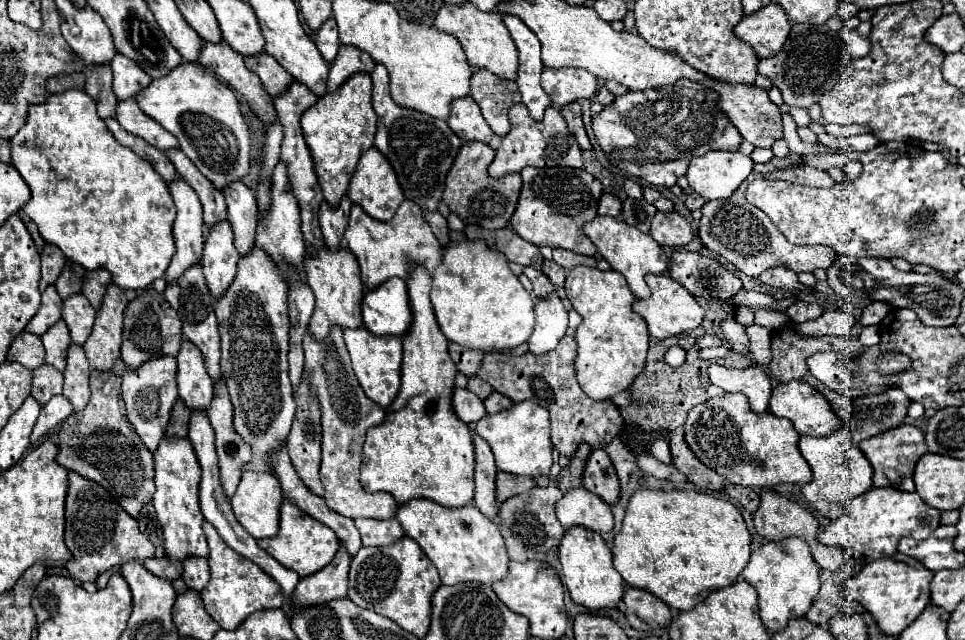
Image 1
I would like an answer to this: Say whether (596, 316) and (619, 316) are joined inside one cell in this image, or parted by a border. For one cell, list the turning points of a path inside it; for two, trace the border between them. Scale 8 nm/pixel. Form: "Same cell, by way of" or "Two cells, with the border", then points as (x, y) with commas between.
Same cell, by way of (618, 311)

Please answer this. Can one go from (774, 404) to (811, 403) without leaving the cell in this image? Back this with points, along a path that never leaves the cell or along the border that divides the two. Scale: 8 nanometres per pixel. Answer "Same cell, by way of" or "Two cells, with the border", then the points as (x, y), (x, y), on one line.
Same cell, by way of (800, 404)

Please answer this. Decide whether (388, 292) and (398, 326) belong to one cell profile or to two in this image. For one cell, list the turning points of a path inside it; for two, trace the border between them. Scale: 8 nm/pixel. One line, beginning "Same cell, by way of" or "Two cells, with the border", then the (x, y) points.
Same cell, by way of (394, 307)

